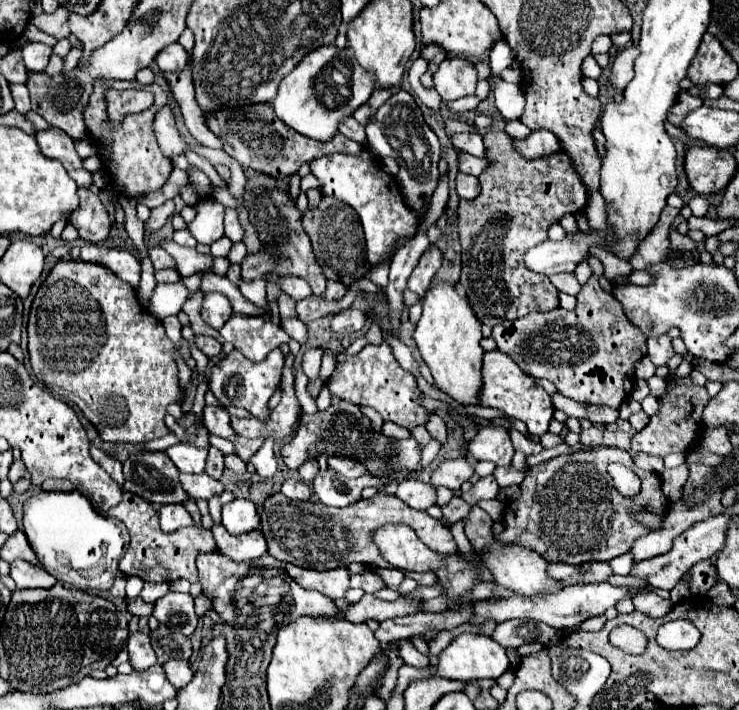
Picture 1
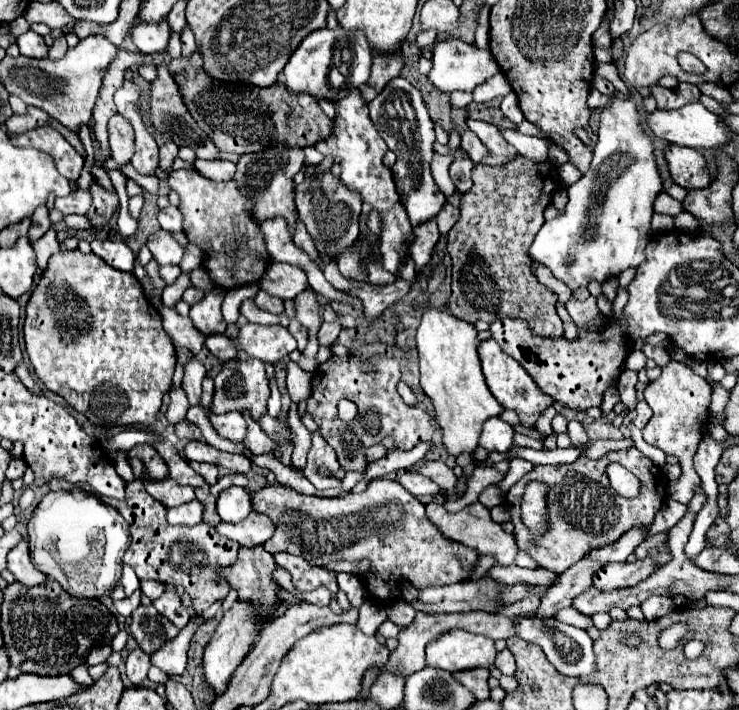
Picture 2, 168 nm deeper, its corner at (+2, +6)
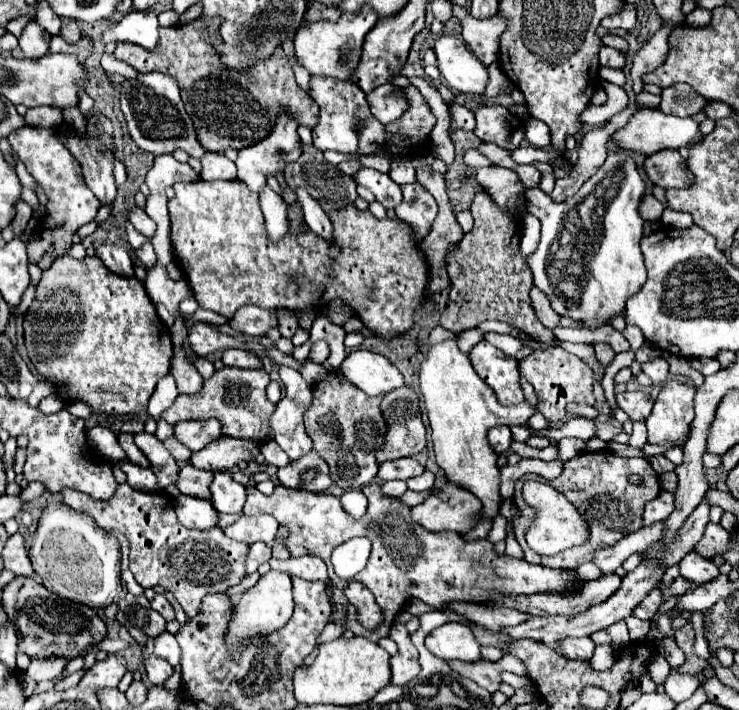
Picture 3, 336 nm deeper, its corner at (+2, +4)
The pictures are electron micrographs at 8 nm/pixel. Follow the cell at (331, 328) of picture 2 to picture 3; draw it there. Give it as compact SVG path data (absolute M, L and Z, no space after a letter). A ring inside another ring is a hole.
M316 341L316 343L312 345L312 349L310 349L308 359L310 359L310 361L314 361L314 363L324 363L324 359L328 357L328 353L330 353L328 345L326 345L324 341Z

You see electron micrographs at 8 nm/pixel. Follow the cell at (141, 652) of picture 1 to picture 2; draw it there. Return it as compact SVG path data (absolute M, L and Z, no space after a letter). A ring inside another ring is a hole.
M136 647L136 649L132 649L130 653L128 653L128 657L126 657L126 675L128 675L128 679L134 683L134 685L140 685L144 679L146 679L146 673L148 673L148 669L150 669L150 655L148 653L144 653L144 649L140 649L140 647Z

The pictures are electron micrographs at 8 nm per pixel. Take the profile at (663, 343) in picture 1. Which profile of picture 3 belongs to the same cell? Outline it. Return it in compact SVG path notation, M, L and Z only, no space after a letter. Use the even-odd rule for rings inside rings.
M656 357L656 359L642 363L642 371L652 379L654 385L660 385L668 379L668 363L662 357Z

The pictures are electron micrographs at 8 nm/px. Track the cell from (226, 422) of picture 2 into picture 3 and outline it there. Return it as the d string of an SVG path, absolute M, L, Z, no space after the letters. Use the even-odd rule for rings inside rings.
M192 419L174 425L174 437L190 451L200 451L206 443L222 437L222 427L216 419Z

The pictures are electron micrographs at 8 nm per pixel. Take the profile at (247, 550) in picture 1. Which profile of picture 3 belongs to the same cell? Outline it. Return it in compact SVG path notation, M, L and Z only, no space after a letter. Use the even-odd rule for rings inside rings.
M256 515L256 517L238 517L236 523L228 525L224 529L224 533L230 539L242 541L246 545L252 545L256 541L264 541L264 543L272 543L274 535L278 531L278 521L272 515Z

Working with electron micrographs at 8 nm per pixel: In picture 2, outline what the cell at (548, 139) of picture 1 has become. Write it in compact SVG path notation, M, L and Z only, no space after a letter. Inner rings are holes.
M500 129L500 133L504 135L504 139L516 147L516 151L528 159L534 161L546 161L548 159L548 149L550 143L546 137L532 137L532 135L522 135L516 129Z

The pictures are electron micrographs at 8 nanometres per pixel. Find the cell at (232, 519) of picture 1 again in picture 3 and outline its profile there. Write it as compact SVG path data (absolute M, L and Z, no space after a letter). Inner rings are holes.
M230 471L214 473L214 481L210 483L212 505L218 513L242 513L246 501L246 487L236 483L230 477Z

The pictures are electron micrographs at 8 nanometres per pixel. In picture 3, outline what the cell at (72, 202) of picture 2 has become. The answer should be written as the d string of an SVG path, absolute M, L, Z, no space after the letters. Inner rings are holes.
M26 125L26 127L18 129L18 131L12 131L8 135L8 141L12 145L12 151L20 157L20 161L26 165L28 173L36 179L36 183L44 189L44 193L48 197L46 215L38 223L38 227L32 233L30 243L28 243L28 261L30 263L38 263L44 253L50 253L54 257L62 257L72 247L74 233L84 223L90 223L96 217L96 213L98 213L102 203L86 187L84 177L82 177L82 165L58 141L54 131Z

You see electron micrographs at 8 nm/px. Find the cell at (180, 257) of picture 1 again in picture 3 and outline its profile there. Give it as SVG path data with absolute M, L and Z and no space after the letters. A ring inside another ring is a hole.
M144 243L140 249L136 249L136 257L140 259L140 263L146 269L152 269L156 265L156 253L154 253L154 249L152 249L150 243Z

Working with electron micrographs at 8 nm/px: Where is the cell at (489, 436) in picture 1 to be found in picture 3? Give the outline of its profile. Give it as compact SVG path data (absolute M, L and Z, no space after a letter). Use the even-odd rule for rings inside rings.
M492 427L488 431L488 441L492 445L492 449L496 453L504 453L510 449L510 443L512 443L512 433L510 433L510 427Z

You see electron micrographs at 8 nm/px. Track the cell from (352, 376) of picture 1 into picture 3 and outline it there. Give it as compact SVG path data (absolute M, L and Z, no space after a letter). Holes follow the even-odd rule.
M338 373L314 385L314 401L304 415L306 433L314 441L314 451L328 463L330 479L342 489L360 489L376 477L376 453L384 445L386 423L380 411L382 397L368 397L366 393L350 387Z

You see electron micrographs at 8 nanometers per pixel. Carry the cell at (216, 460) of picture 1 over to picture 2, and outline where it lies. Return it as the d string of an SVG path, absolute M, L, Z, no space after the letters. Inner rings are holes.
M190 461L190 467L202 475L206 479L208 485L214 485L218 481L218 467L212 463L198 463L198 461Z

